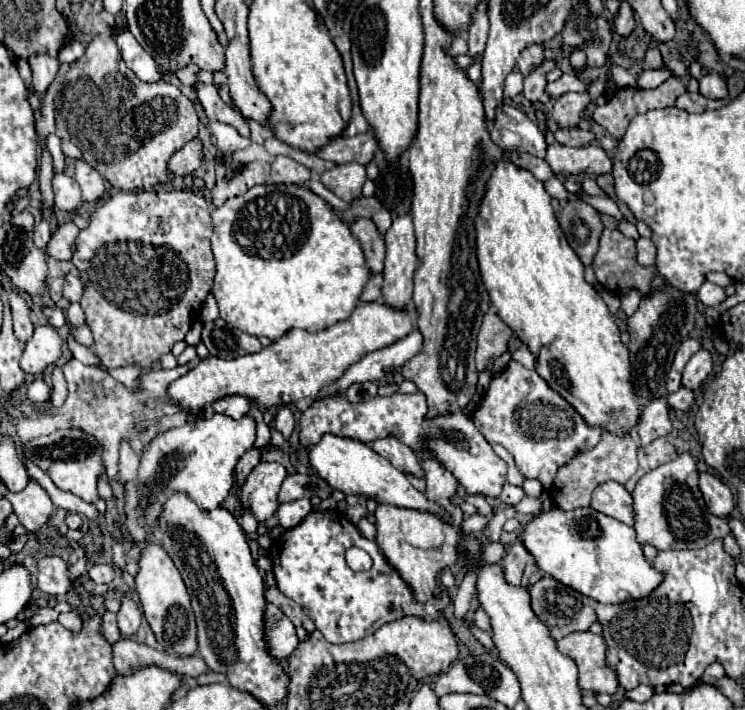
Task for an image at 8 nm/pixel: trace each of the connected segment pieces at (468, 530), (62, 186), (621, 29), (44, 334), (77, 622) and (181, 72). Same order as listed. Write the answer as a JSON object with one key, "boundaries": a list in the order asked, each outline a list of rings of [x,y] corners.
{"boundaries":[[[[471,515],[469,519],[463,519],[463,523],[461,523],[461,531],[463,531],[465,535],[479,533],[479,531],[481,531],[487,523],[489,523],[489,519],[487,519],[487,517],[481,517],[481,515]]],[[[61,173],[53,177],[53,193],[55,193],[55,207],[61,211],[77,213],[83,207],[83,197],[79,185],[73,177]]],[[[627,1],[621,3],[621,7],[619,7],[619,15],[615,17],[613,25],[615,25],[615,31],[617,31],[619,35],[623,35],[623,37],[629,35],[629,33],[633,31],[633,27],[635,27],[635,19],[633,19],[633,9],[629,7]]],[[[35,327],[33,337],[25,345],[19,367],[29,375],[43,373],[51,363],[55,363],[61,357],[61,345],[63,341],[55,327]]],[[[71,611],[71,613],[61,613],[61,615],[59,615],[59,623],[61,623],[67,631],[71,631],[73,635],[77,635],[77,633],[81,631],[81,627],[83,627],[83,619],[81,619],[81,615],[75,613],[75,611]]],[[[185,65],[185,67],[177,67],[173,73],[175,73],[175,77],[177,77],[185,87],[191,87],[191,85],[197,83],[197,71],[199,71],[199,67],[195,67],[195,65]]]]}

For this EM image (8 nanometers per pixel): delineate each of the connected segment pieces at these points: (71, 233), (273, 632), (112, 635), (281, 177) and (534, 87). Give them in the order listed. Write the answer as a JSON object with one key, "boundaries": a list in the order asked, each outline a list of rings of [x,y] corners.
{"boundaries":[[[[65,223],[65,225],[61,225],[61,227],[53,233],[53,237],[51,237],[51,241],[49,241],[49,245],[47,245],[47,253],[49,253],[51,257],[55,257],[57,261],[69,261],[69,259],[73,257],[73,253],[75,253],[77,235],[79,235],[79,229],[77,229],[75,223]]],[[[267,605],[265,609],[267,617],[265,617],[265,635],[269,641],[269,649],[273,653],[275,659],[285,659],[291,655],[291,651],[295,651],[295,647],[299,645],[299,639],[295,635],[295,627],[293,623],[283,615],[281,609],[277,609],[275,605]]],[[[105,611],[103,619],[103,637],[109,641],[109,645],[115,645],[121,639],[121,633],[117,629],[117,615],[111,611]]],[[[277,157],[271,165],[271,181],[273,183],[297,183],[297,185],[303,185],[307,183],[311,177],[311,171],[289,159],[289,157]]],[[[545,61],[543,65],[539,65],[535,71],[531,71],[531,75],[525,77],[525,89],[523,89],[523,95],[525,99],[529,99],[531,103],[535,101],[545,101],[545,73],[549,71],[547,65],[553,65],[549,61]]]]}

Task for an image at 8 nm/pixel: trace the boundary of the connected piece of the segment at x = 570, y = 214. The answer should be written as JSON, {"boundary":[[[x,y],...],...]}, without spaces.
{"boundary":[[[569,201],[561,211],[559,225],[571,249],[579,255],[581,263],[589,267],[597,253],[599,235],[603,231],[603,223],[597,211],[583,201]]]}

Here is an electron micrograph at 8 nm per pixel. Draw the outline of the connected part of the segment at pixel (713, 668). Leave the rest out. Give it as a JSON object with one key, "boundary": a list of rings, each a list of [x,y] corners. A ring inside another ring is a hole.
{"boundary":[[[719,663],[711,664],[703,673],[701,681],[706,684],[714,685],[717,680],[725,676],[725,671]]]}

